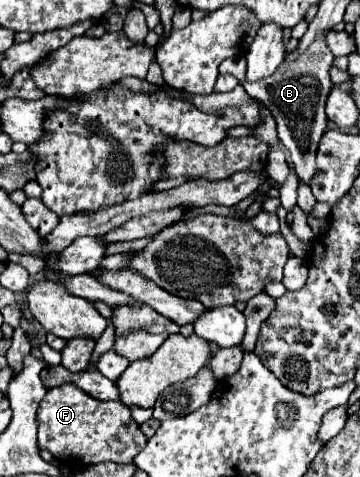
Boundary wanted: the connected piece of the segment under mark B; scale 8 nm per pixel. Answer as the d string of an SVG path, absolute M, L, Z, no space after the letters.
M318 33L314 43L294 61L282 61L280 67L266 79L260 81L246 81L246 61L244 57L230 57L220 63L220 73L236 75L240 85L246 89L246 93L252 99L258 99L266 105L266 109L276 119L276 131L280 143L290 151L290 161L294 165L294 171L298 175L300 183L310 185L310 179L316 171L316 151L320 145L320 137L326 131L328 117L324 113L326 97L332 89L328 69L334 61L334 55L330 53L326 45L326 33Z

